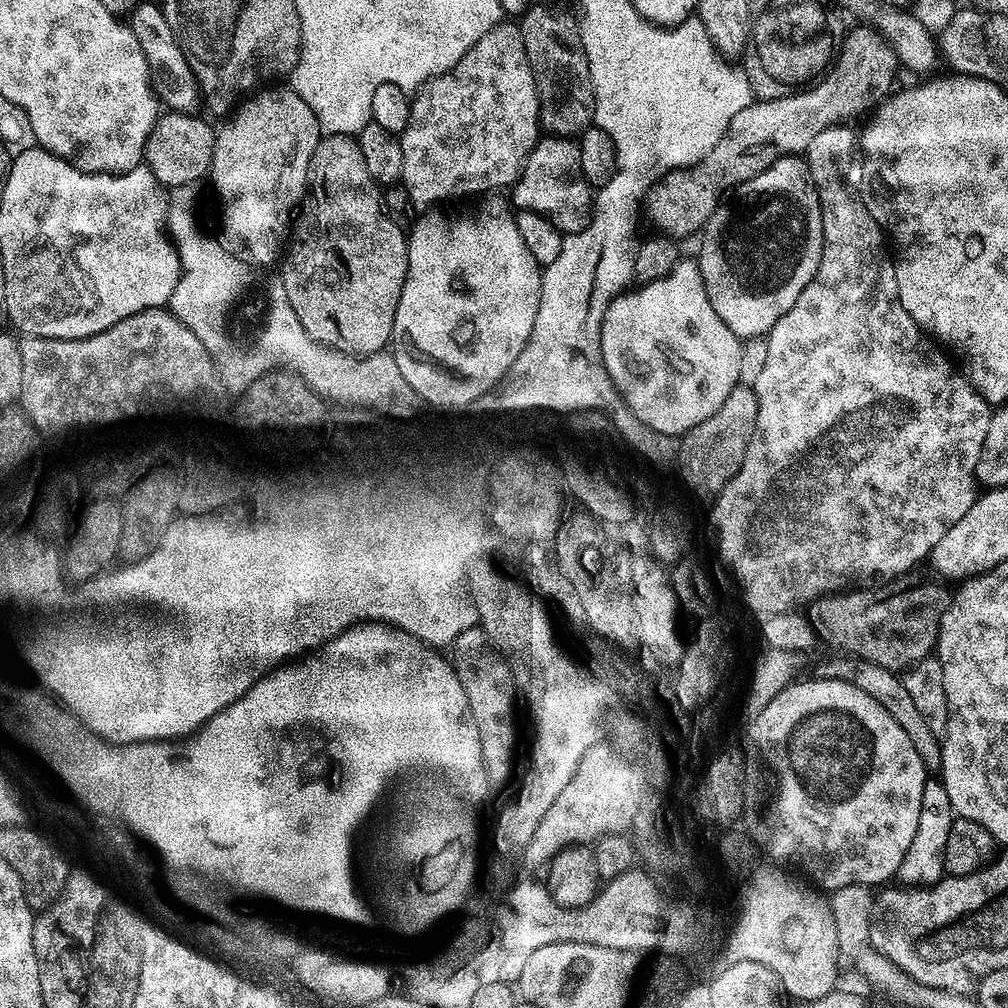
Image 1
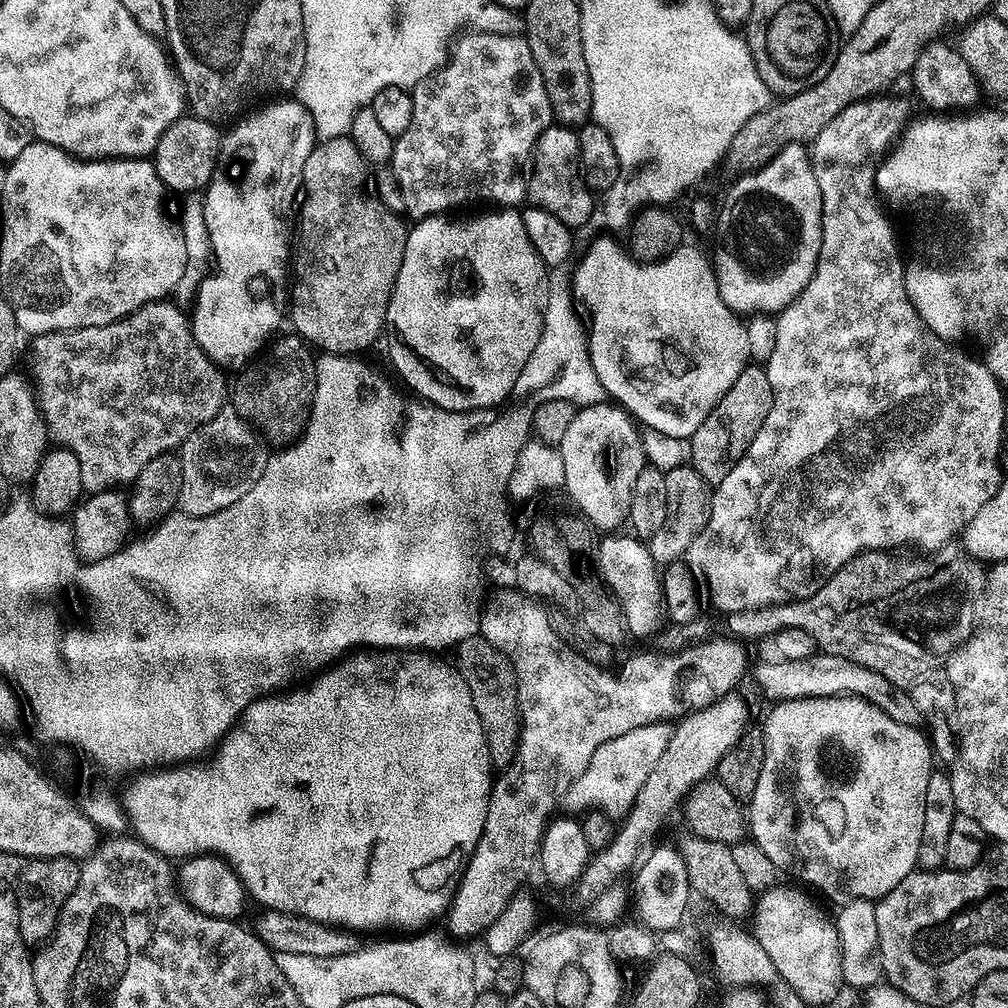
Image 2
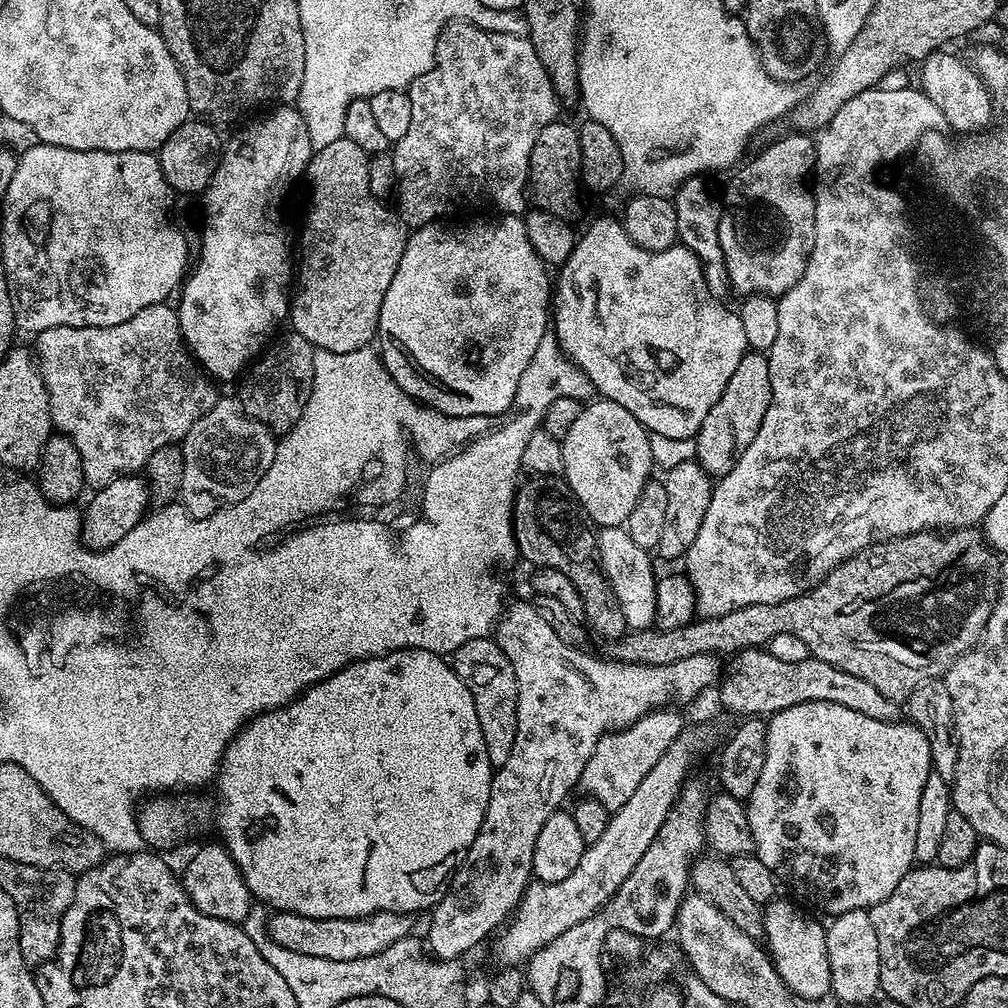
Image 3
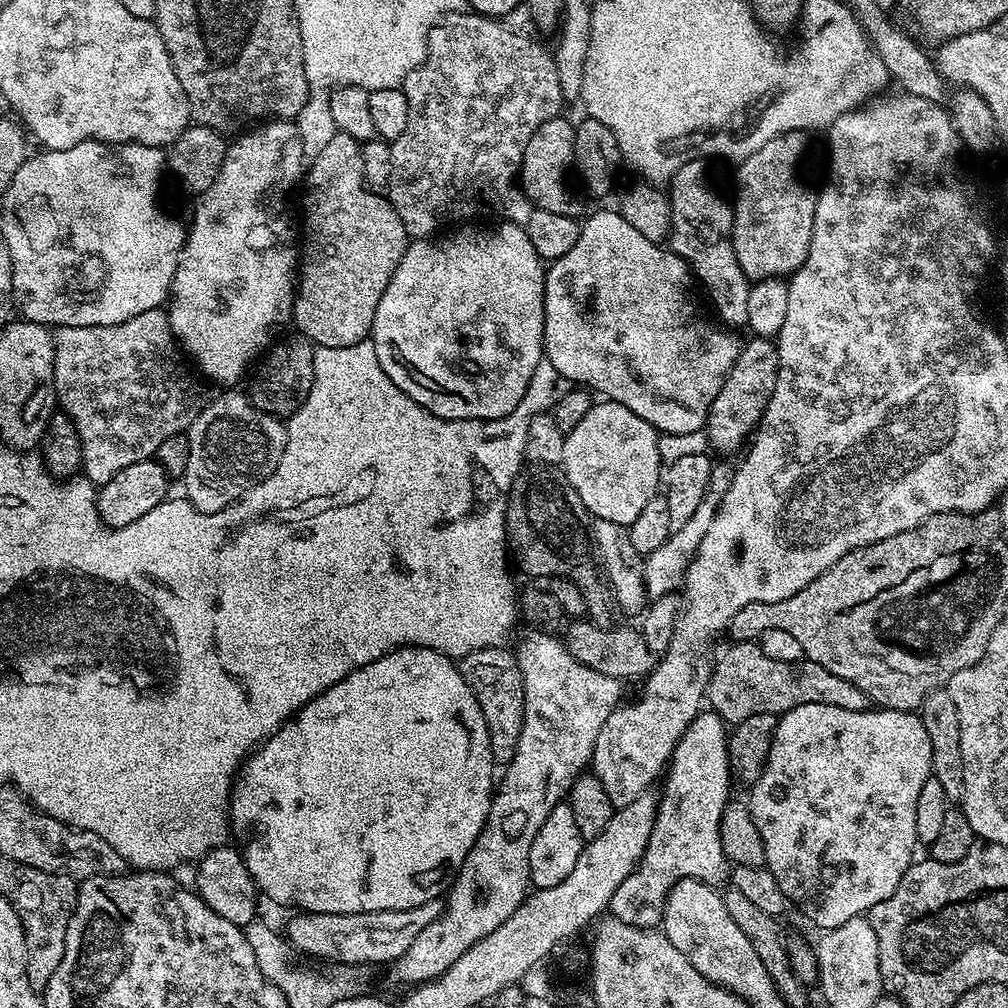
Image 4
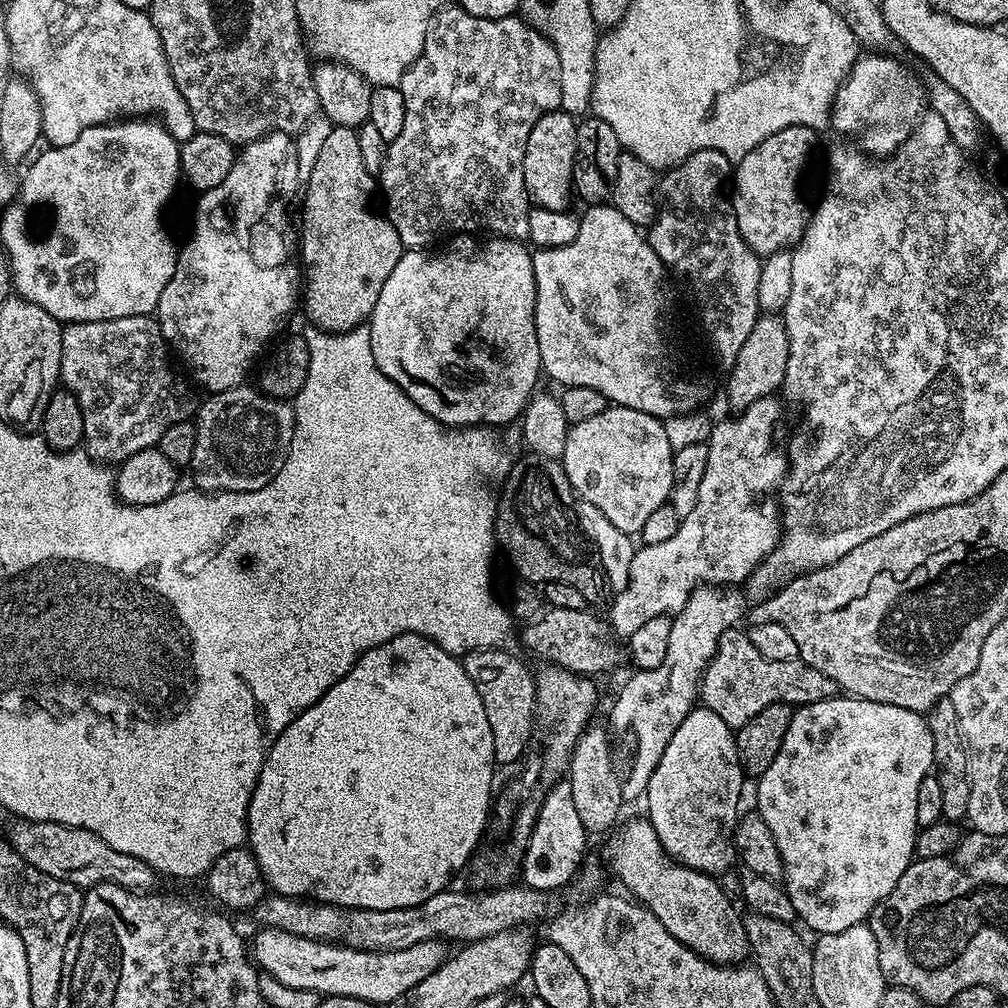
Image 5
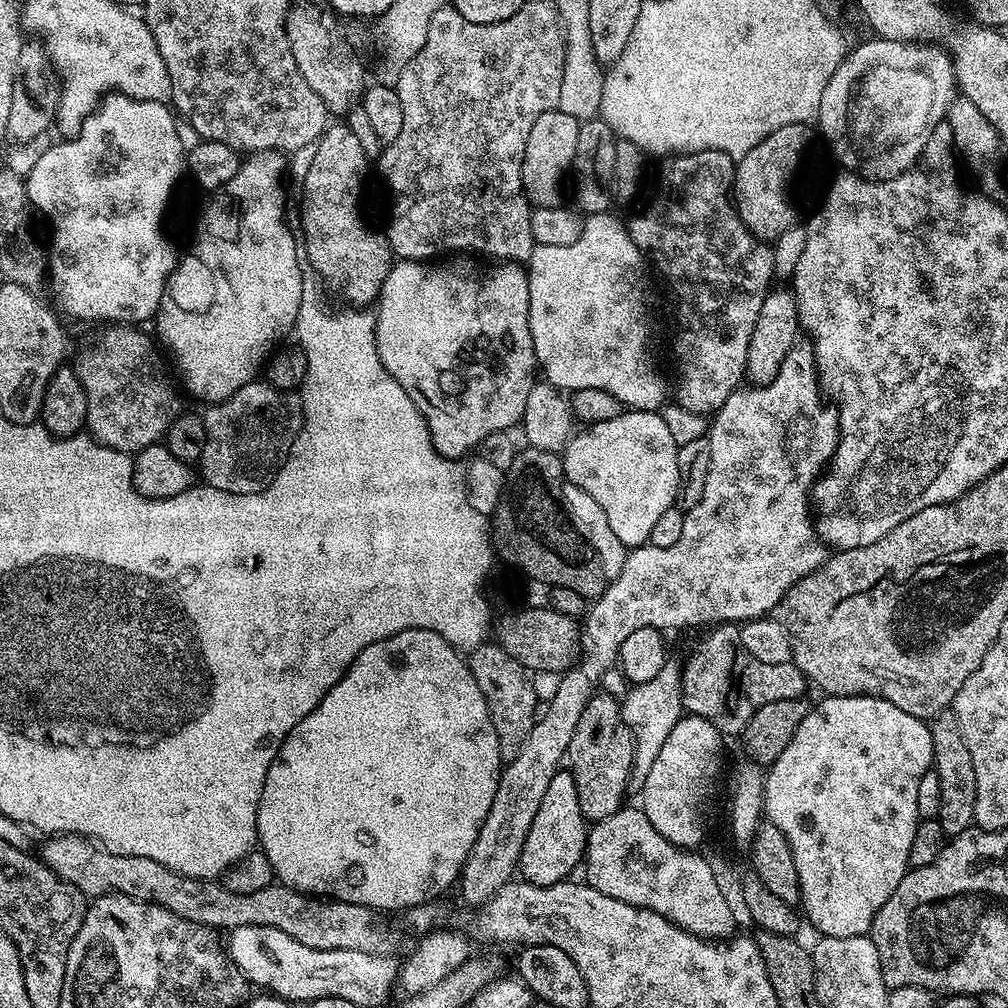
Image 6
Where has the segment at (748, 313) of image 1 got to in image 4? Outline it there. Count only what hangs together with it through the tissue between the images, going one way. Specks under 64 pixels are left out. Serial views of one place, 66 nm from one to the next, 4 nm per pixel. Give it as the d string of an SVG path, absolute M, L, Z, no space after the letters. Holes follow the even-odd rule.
M804 130L784 132L770 138L762 150L754 150L750 158L739 161L736 172L736 197L731 197L732 245L738 258L738 266L747 274L749 281L788 278L796 272L810 250L810 238L814 234L814 210L816 197L804 185L804 163L808 160L808 136Z

